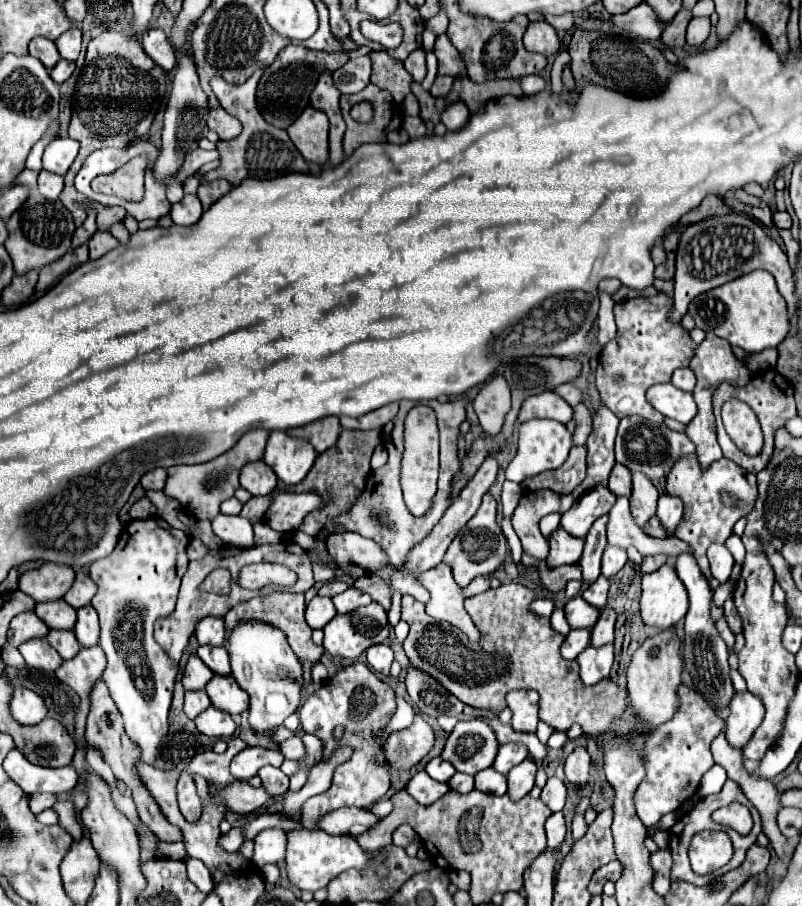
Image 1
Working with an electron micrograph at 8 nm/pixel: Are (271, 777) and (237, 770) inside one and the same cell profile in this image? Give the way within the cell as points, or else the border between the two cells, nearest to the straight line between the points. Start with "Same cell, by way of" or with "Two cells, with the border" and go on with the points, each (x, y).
Two cells, with the border (258, 774), (258, 771), (265, 766), (274, 766), (280, 768)

